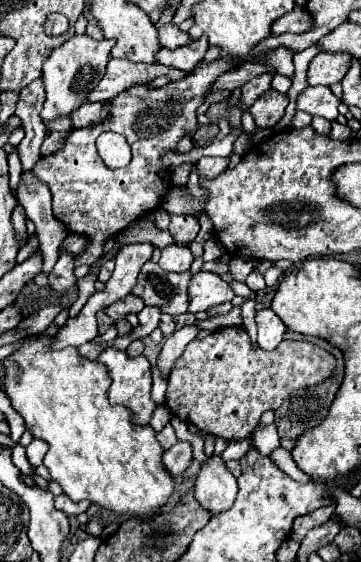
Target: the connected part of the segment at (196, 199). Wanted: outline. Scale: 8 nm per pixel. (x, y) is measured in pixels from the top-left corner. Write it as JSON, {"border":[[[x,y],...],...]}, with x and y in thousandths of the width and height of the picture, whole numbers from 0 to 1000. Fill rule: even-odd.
{"border":[[[546,292],[537,294],[521,317],[515,338],[468,338],[452,358],[449,370],[479,381],[512,381],[548,386],[565,377],[573,343],[551,329]]]}

